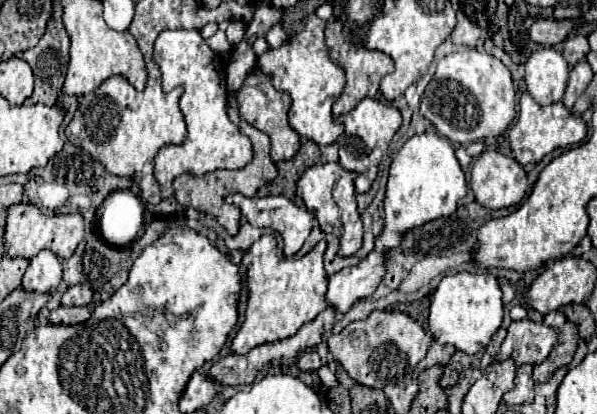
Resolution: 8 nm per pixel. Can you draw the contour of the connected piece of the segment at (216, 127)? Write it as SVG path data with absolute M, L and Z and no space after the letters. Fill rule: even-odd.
M175 29L161 31L154 44L153 59L163 73L163 89L183 85L181 111L187 123L187 139L181 145L165 145L155 157L155 179L163 189L163 197L173 195L171 181L177 175L205 175L215 169L243 169L253 159L249 137L241 135L237 125L227 117L227 89L225 89L225 61L215 55L199 31Z

